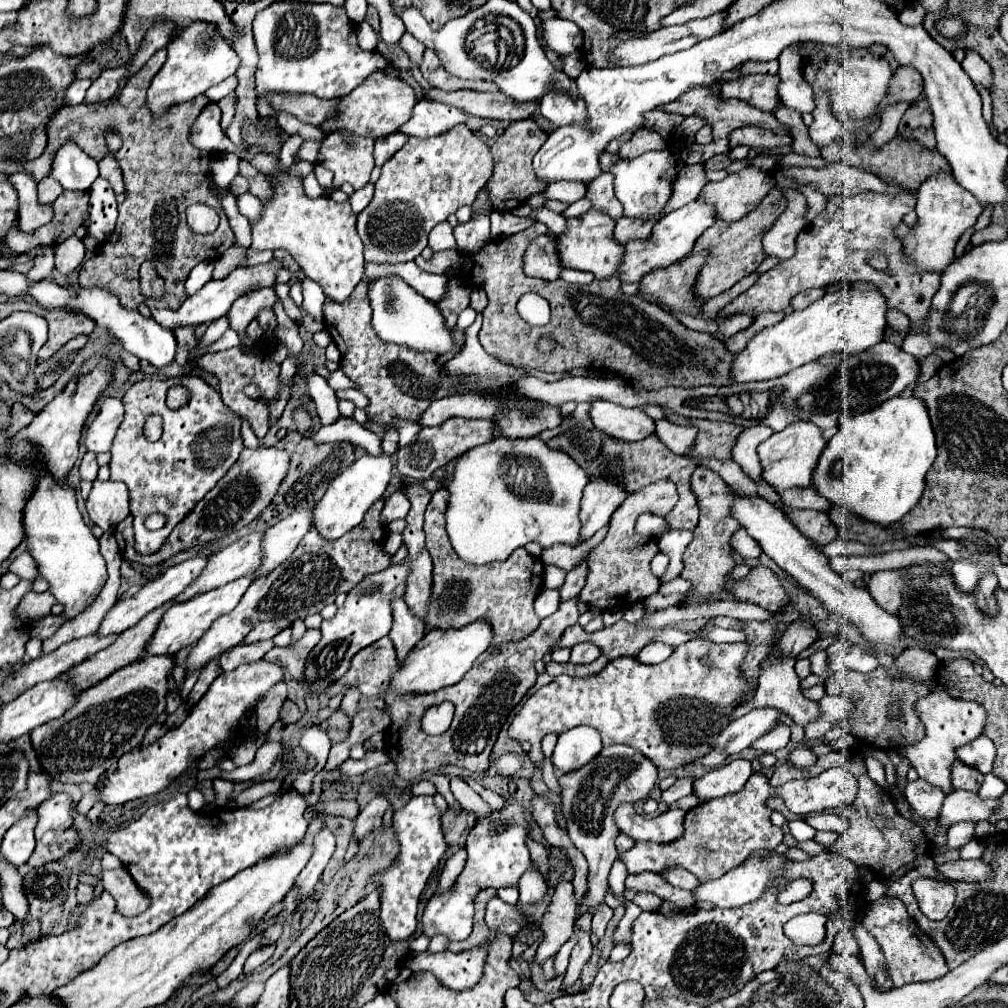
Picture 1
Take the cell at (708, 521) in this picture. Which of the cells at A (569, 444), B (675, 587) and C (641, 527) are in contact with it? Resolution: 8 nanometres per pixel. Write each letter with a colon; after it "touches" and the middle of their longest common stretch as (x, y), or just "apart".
A: touches (696, 496)
B: touches (688, 581)
C: apart

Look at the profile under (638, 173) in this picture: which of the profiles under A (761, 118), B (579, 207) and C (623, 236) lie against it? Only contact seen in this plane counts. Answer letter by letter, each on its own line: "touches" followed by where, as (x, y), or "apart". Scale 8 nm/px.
A: touches (681, 157)
B: apart
C: touches (636, 219)

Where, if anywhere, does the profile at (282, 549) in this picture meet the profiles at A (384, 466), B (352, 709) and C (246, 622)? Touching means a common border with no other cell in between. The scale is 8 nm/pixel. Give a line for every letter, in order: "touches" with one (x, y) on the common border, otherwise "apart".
A: touches (313, 516)
B: apart
C: touches (286, 558)

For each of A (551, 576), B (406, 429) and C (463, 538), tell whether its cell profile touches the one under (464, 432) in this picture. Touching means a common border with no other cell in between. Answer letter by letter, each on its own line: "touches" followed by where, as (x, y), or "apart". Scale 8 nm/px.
A: apart
B: touches (413, 439)
C: touches (481, 444)

